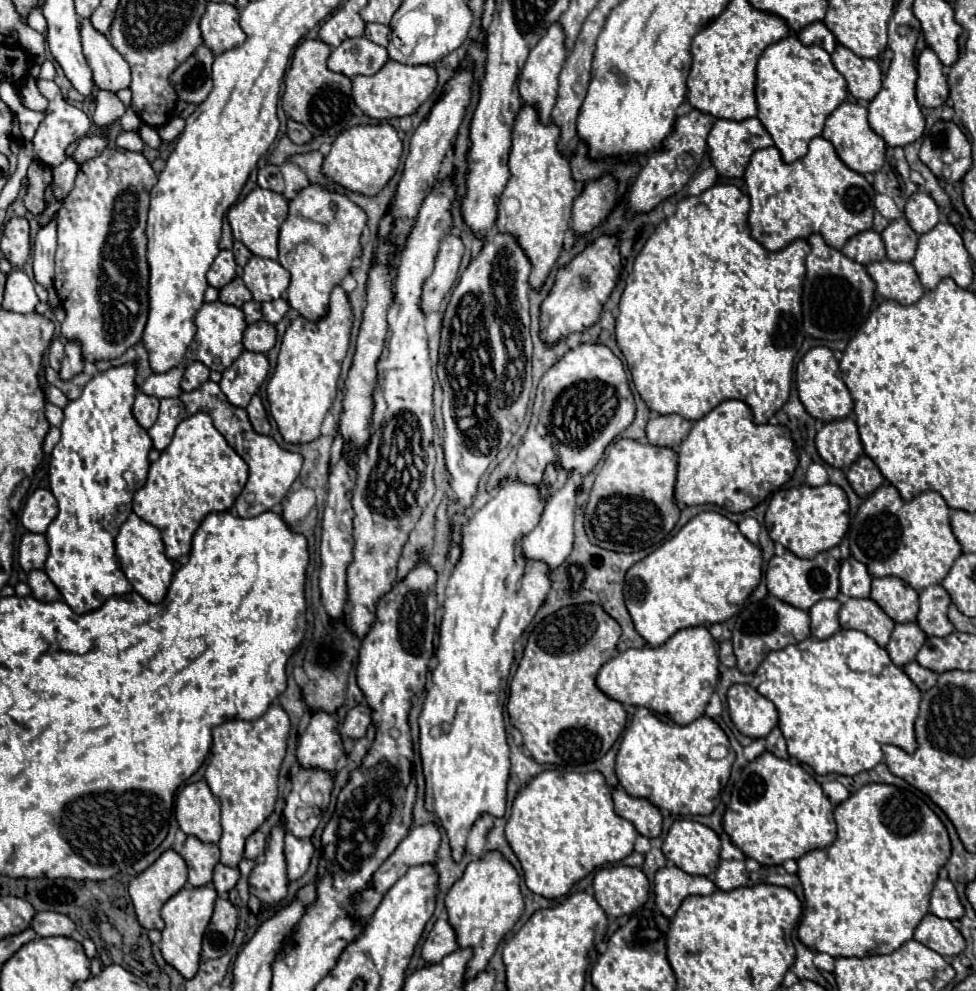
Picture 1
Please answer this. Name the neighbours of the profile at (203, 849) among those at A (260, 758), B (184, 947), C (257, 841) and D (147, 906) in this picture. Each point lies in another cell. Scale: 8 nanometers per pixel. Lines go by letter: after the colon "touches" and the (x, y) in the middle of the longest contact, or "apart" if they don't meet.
A: touches (220, 852)
B: touches (198, 886)
C: apart
D: touches (185, 864)

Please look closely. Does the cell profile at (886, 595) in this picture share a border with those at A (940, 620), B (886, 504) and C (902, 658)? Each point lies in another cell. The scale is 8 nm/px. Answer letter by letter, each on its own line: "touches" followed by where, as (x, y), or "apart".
A: touches (918, 606)
B: touches (899, 578)
C: touches (905, 622)

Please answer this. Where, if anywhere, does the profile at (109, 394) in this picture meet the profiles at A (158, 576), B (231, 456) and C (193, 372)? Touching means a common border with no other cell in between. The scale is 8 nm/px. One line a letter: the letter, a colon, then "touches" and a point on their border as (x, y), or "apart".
A: touches (116, 556)
B: touches (146, 477)
C: apart

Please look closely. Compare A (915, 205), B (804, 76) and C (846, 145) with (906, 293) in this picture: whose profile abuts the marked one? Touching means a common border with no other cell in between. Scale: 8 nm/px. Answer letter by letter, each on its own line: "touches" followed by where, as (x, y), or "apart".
A: apart
B: apart
C: apart

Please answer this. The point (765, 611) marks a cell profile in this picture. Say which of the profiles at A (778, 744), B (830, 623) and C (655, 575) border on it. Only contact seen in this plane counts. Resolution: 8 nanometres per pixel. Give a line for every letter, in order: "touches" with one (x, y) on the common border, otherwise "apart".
A: apart
B: touches (810, 621)
C: touches (740, 609)

